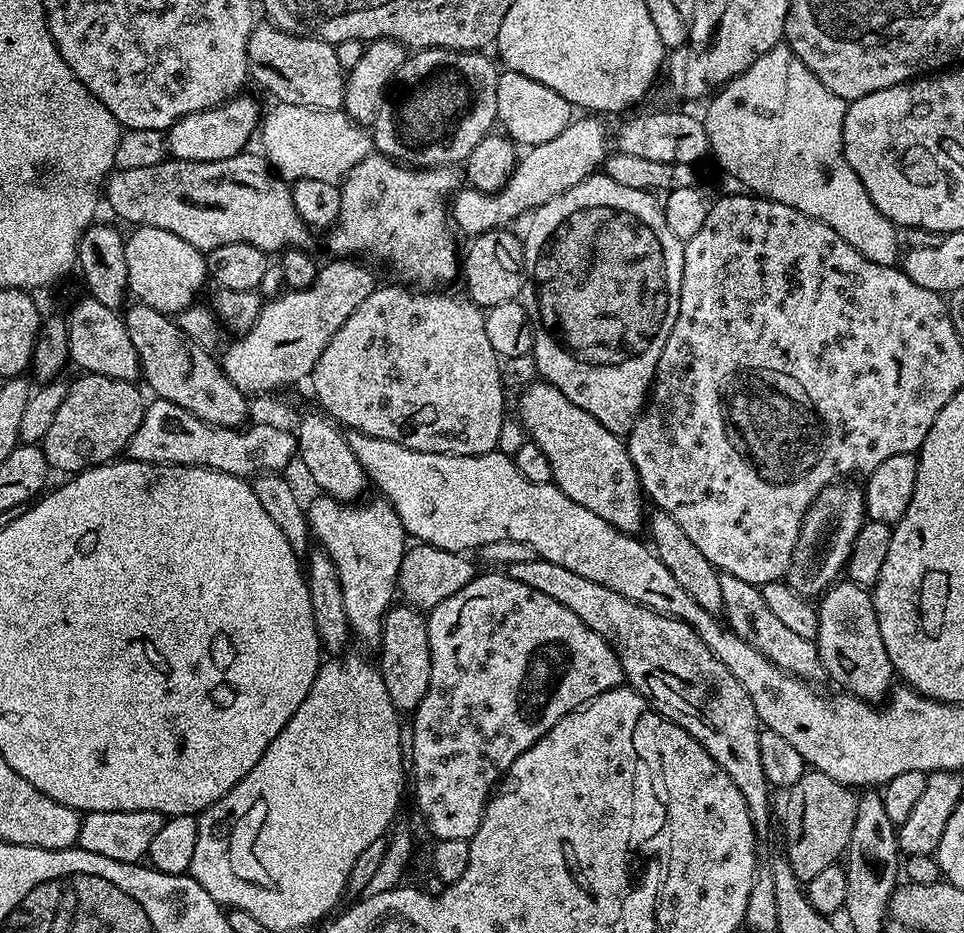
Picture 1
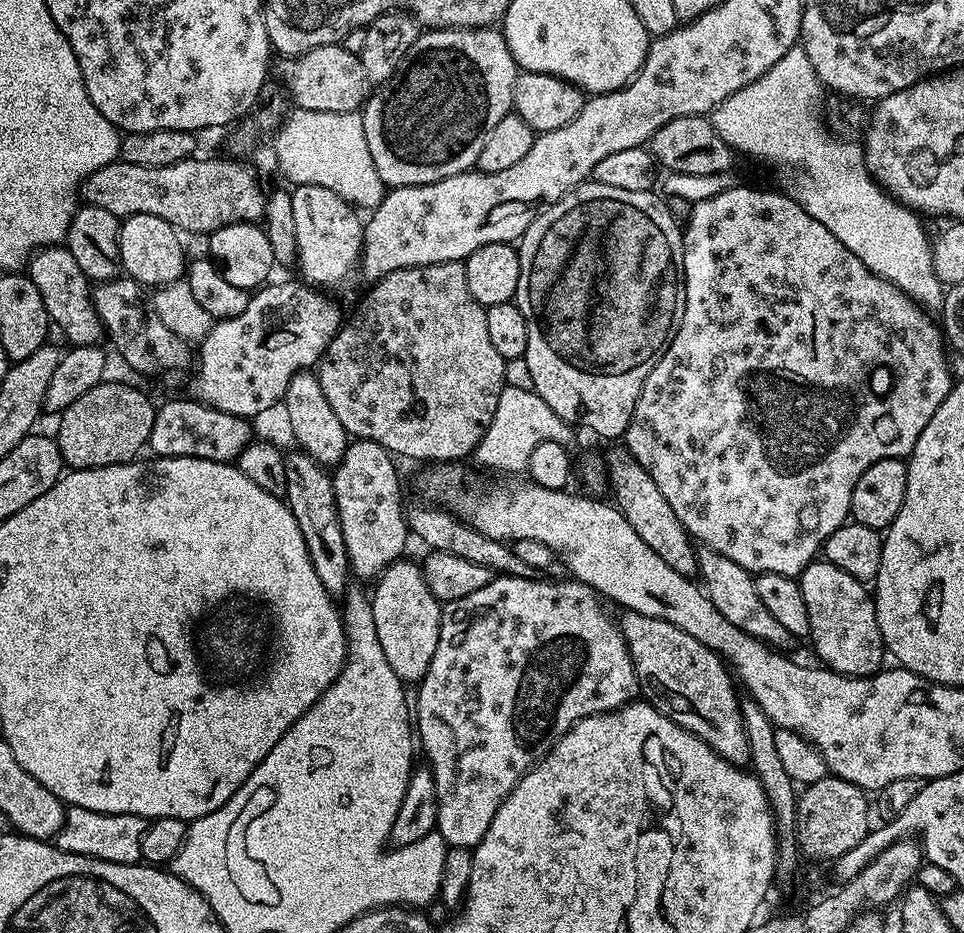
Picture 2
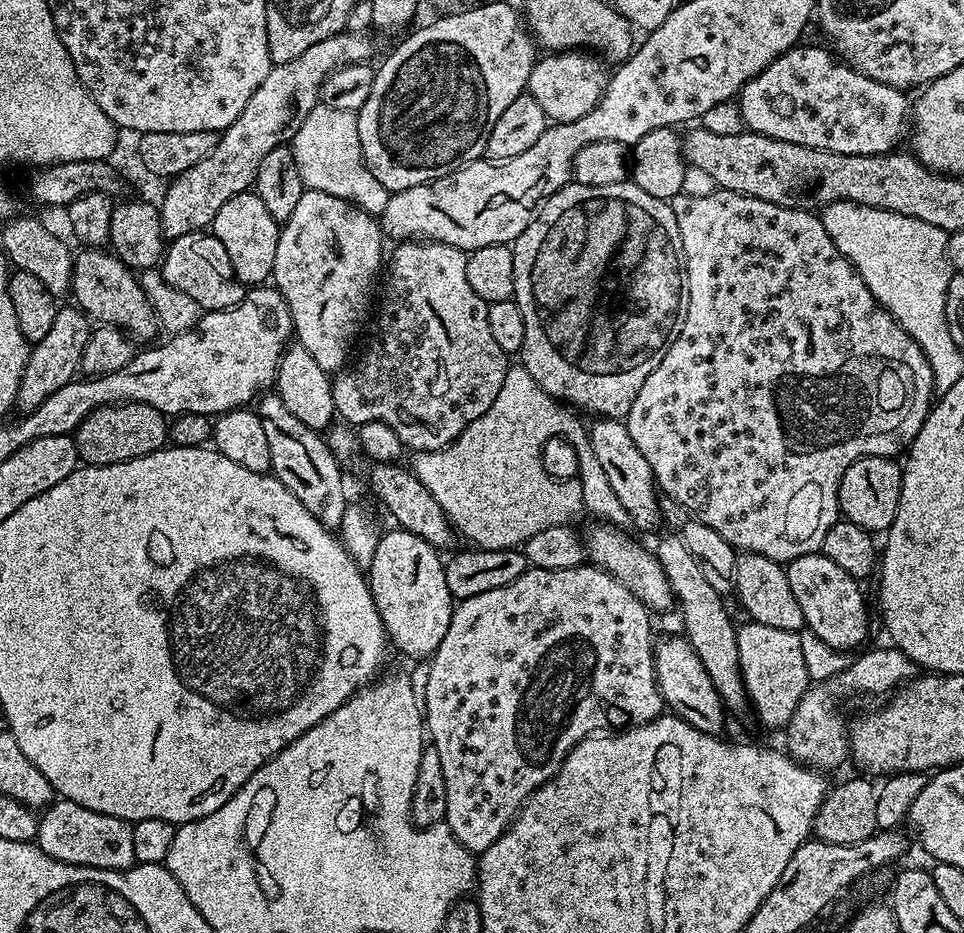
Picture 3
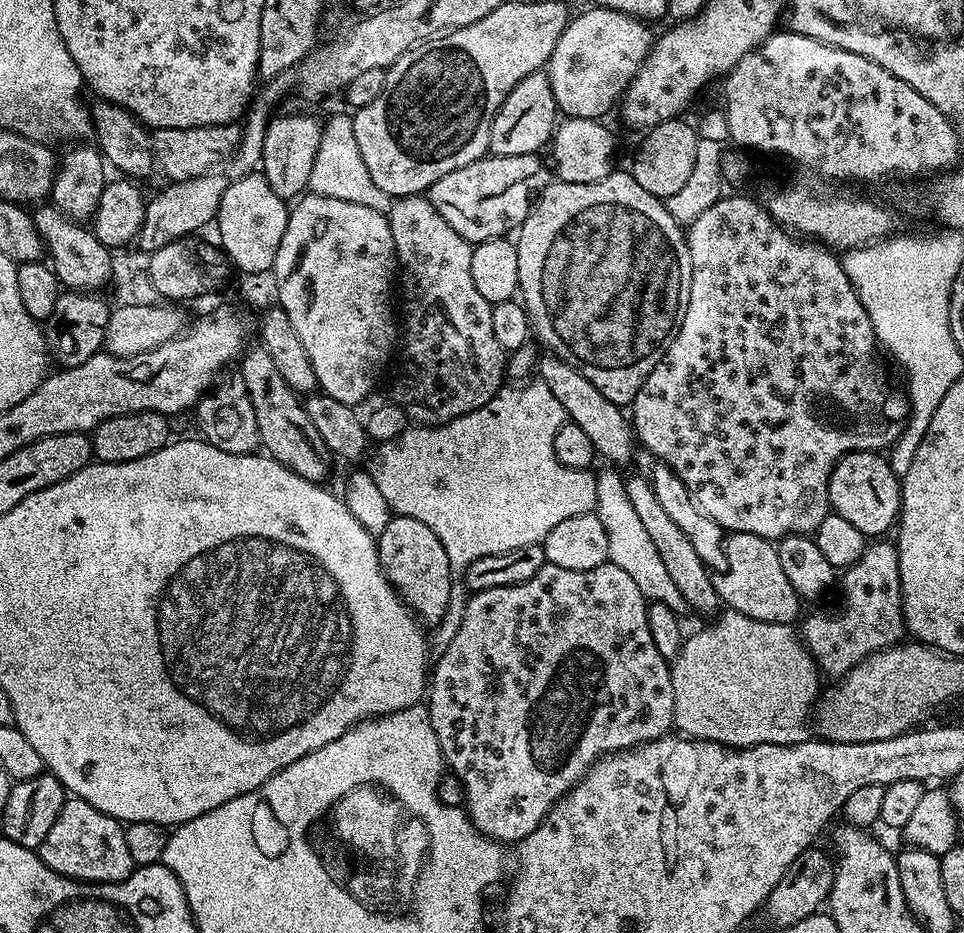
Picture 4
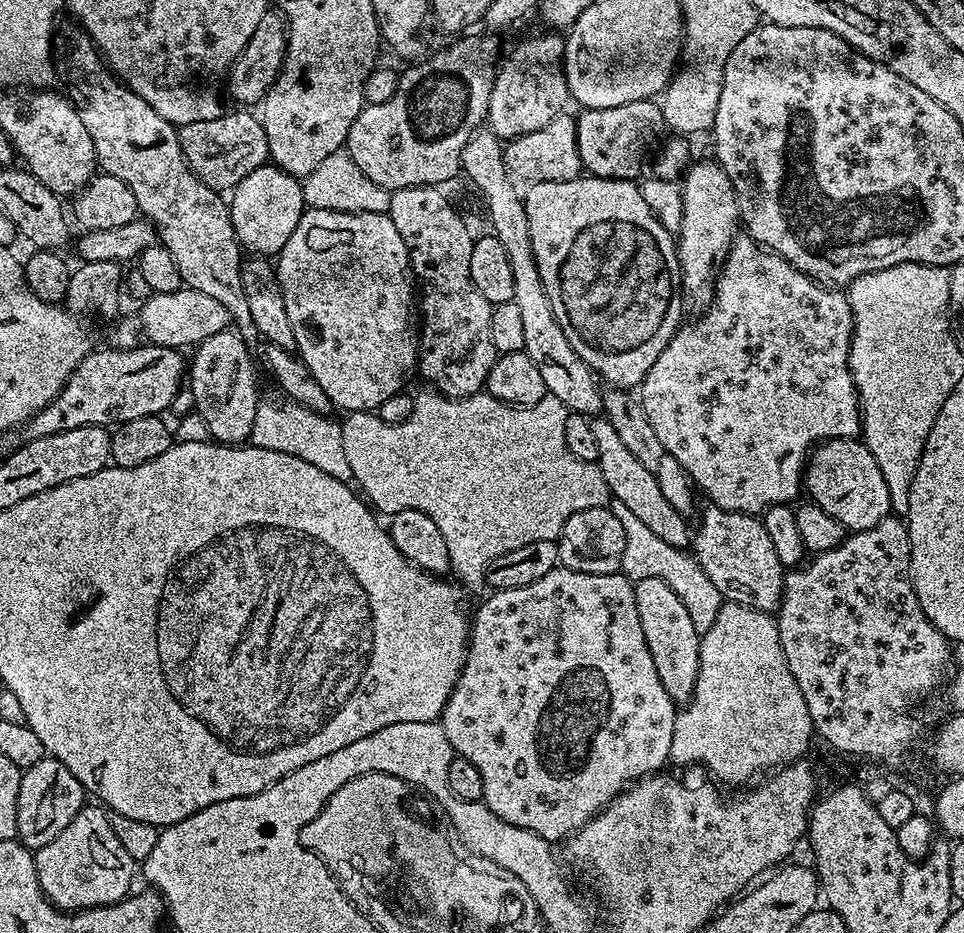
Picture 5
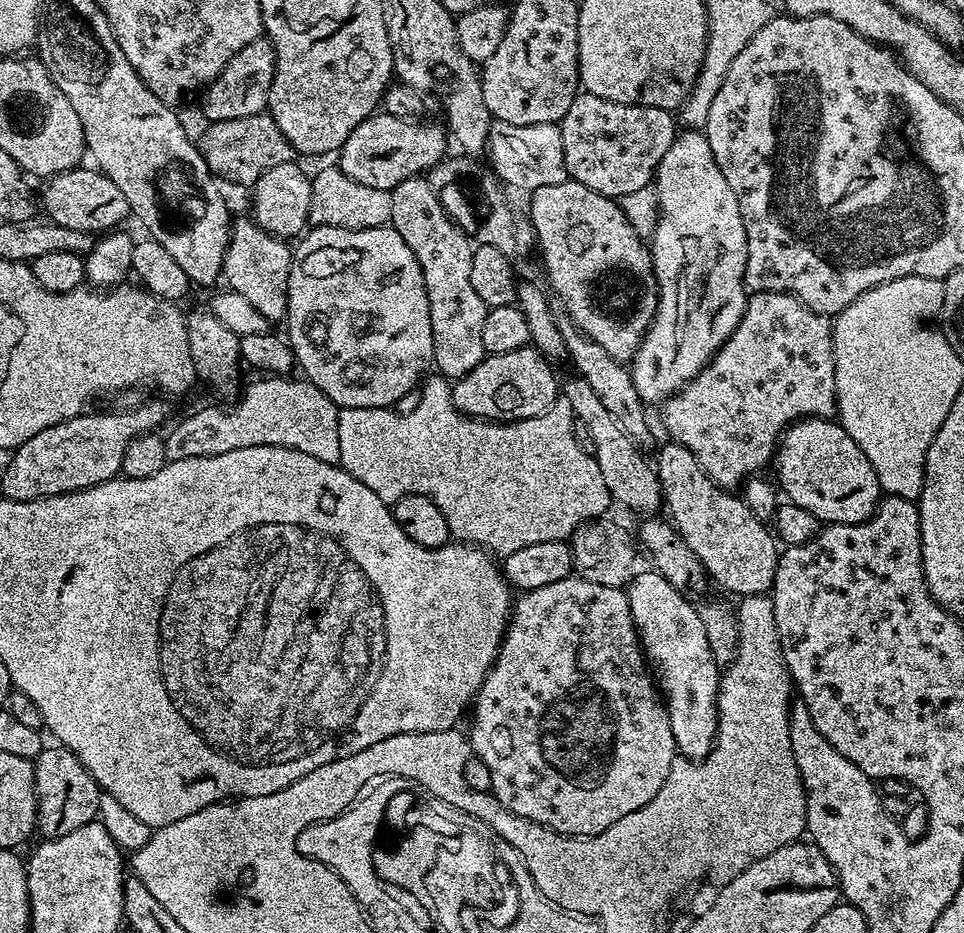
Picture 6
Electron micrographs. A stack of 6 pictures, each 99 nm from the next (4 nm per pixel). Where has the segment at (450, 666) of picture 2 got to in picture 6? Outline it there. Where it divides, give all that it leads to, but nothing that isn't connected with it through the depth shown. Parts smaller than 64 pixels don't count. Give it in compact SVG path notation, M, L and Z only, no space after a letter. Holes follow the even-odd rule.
M579 574L562 578L562 582L553 582L550 586L538 586L538 590L520 592L515 597L504 640L500 643L492 669L476 691L476 699L470 708L471 716L470 748L479 760L486 762L486 770L490 770L492 795L498 802L502 802L502 806L506 806L506 810L530 822L538 822L561 836L597 836L602 834L602 830L614 826L614 822L626 818L626 814L634 814L634 810L646 806L646 802L650 802L656 797L658 790L662 790L666 774L670 774L670 766L678 759L668 710L646 663L640 637L636 635L627 591L624 588L590 582Z

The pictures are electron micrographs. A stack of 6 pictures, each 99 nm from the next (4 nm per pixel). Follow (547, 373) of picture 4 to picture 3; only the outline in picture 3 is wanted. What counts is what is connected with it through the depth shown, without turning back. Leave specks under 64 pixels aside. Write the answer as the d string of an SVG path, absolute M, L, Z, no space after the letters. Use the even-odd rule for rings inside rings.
M596 418L592 429L588 432L588 448L598 457L598 463L606 474L614 494L622 501L632 526L644 532L652 532L660 524L661 493L656 487L656 479L646 463L646 457L634 446L634 438L630 438L630 430L624 420Z

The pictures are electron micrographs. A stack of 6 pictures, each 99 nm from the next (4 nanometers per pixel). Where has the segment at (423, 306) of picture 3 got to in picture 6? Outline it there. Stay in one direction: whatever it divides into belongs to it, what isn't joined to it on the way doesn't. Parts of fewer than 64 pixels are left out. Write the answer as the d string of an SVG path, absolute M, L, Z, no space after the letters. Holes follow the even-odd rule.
M423 175L410 178L392 189L392 219L390 227L402 234L402 242L414 250L414 258L418 258L418 266L422 270L422 278L426 286L426 294L430 302L430 330L434 338L432 364L439 375L455 382L470 370L474 370L486 357L482 346L482 322L486 322L489 308L478 298L474 286L470 283L470 258L474 247L469 233L460 228L448 217L445 201L440 201L437 189L431 188Z

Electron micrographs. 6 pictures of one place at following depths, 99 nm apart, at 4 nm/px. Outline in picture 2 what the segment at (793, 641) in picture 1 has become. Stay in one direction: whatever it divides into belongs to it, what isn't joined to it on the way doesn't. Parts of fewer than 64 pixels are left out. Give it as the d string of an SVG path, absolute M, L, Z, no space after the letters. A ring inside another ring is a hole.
M705 546L696 549L696 566L704 591L708 593L710 602L714 602L714 607L721 612L722 618L726 618L726 622L734 622L734 626L738 626L738 630L750 634L755 640L771 642L776 646L789 643L790 637L786 626L780 625L774 619L774 614L770 614L770 610L766 610L766 606L762 606L762 598L758 598L753 573L738 566L738 562L730 562L730 558L726 558L726 554L718 554L718 550Z

